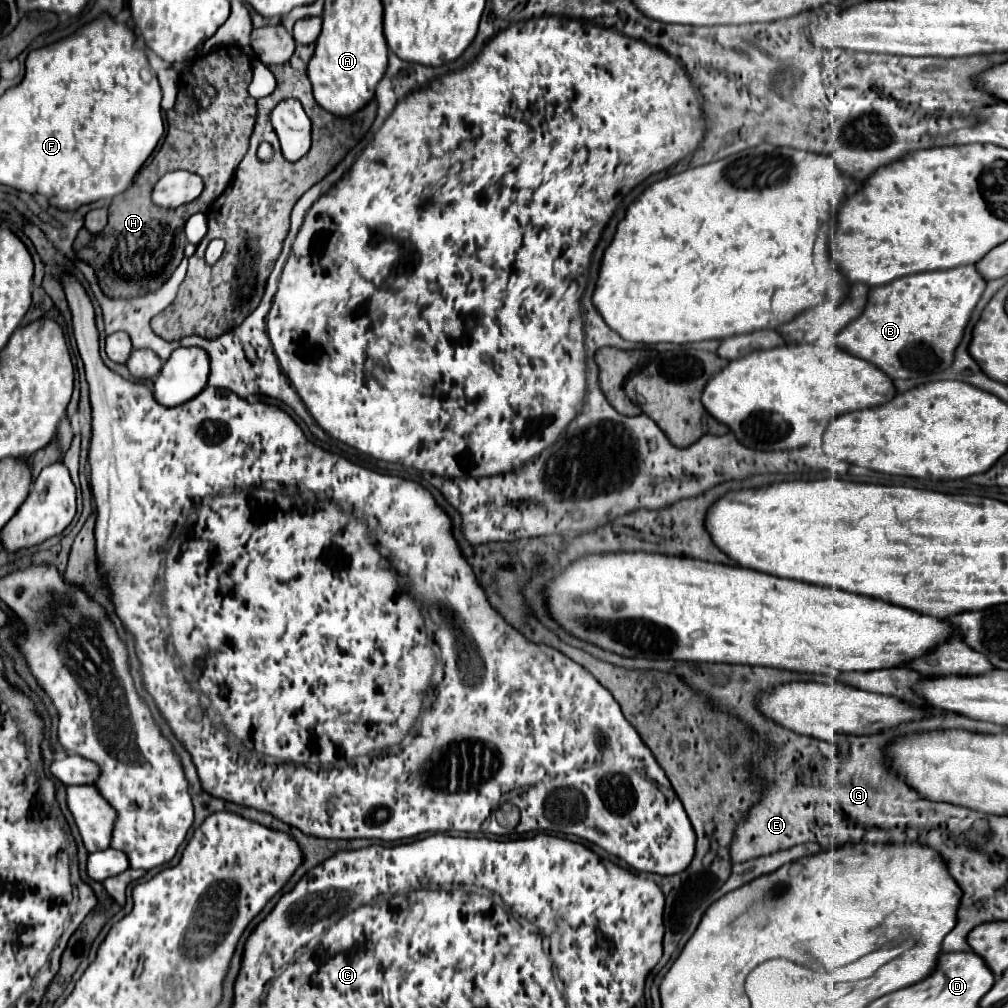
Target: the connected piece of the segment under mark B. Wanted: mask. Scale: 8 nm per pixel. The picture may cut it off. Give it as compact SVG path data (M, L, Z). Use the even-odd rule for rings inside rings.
M975 266L913 274L885 286L875 286L869 290L863 314L835 336L835 344L871 362L893 380L941 372L951 366L953 352L983 290L985 280Z

